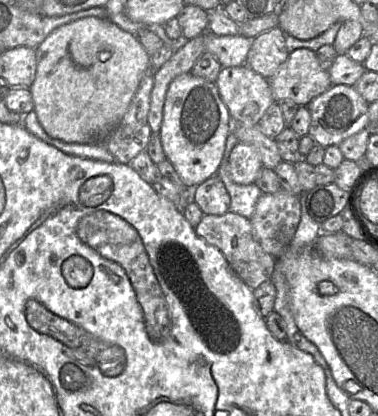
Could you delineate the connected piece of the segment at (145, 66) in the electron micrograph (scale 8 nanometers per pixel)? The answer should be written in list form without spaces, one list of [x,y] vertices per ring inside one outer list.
[[[85,17],[52,31],[37,46],[37,70],[30,86],[34,111],[45,132],[66,143],[100,144],[120,123],[138,89],[142,77],[151,72],[149,54],[137,37],[109,19]]]

